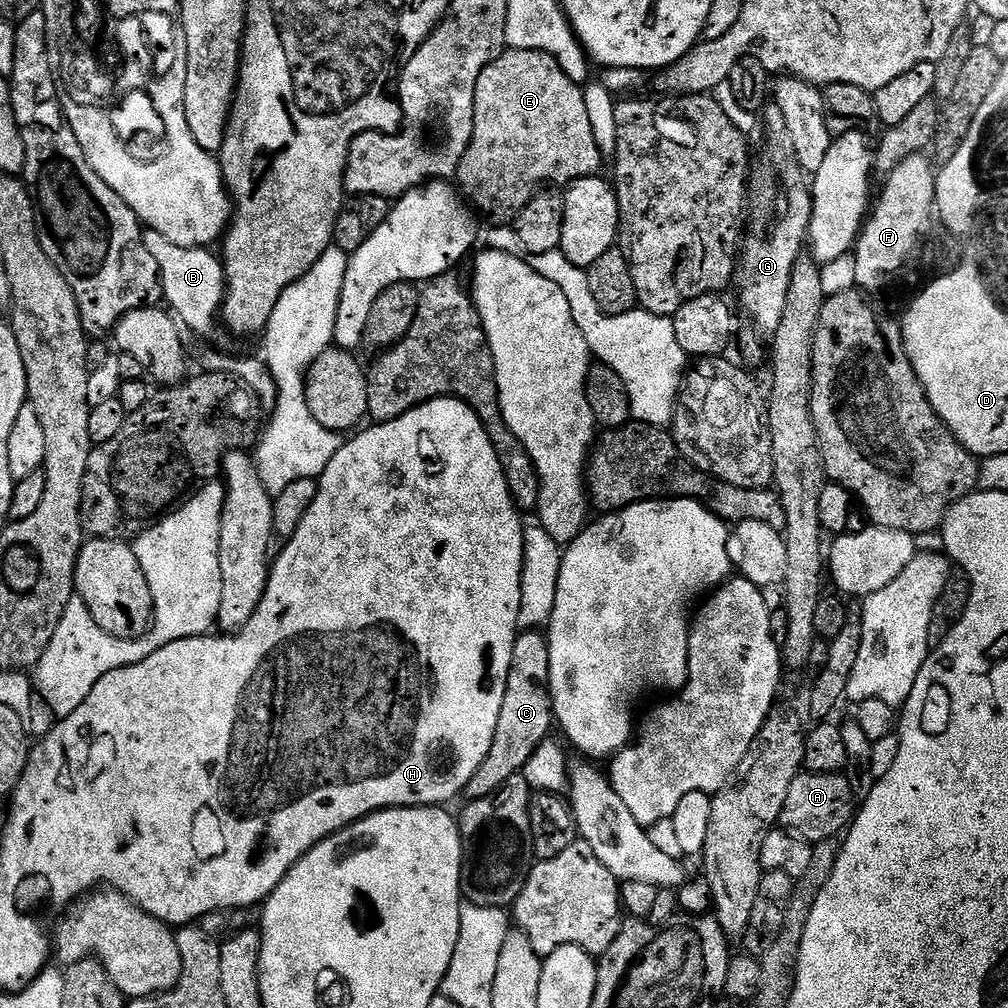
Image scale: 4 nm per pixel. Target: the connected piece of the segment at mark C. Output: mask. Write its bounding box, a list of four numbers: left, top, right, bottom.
[463,631,554,801]

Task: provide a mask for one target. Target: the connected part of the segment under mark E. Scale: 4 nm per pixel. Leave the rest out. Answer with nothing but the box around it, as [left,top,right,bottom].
[455,48,601,224]

